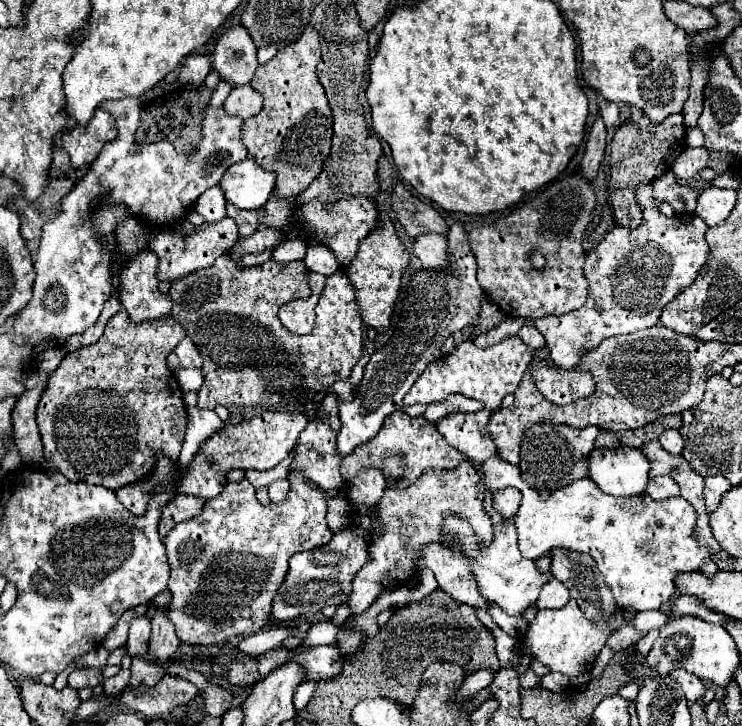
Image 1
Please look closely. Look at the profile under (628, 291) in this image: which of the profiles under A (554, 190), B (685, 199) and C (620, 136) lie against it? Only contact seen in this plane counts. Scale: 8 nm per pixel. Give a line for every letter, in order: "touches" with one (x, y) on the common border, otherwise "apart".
A: touches (585, 299)
B: touches (653, 194)
C: touches (638, 207)

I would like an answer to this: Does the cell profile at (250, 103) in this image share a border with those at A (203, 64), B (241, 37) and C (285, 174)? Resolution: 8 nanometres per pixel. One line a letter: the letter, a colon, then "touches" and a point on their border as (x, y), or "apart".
A: apart
B: touches (240, 85)
C: touches (263, 101)

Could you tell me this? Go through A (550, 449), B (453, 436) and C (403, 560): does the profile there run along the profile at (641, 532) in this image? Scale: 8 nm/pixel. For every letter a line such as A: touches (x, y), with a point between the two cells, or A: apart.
A: touches (525, 481)
B: touches (487, 459)
C: touches (483, 477)

